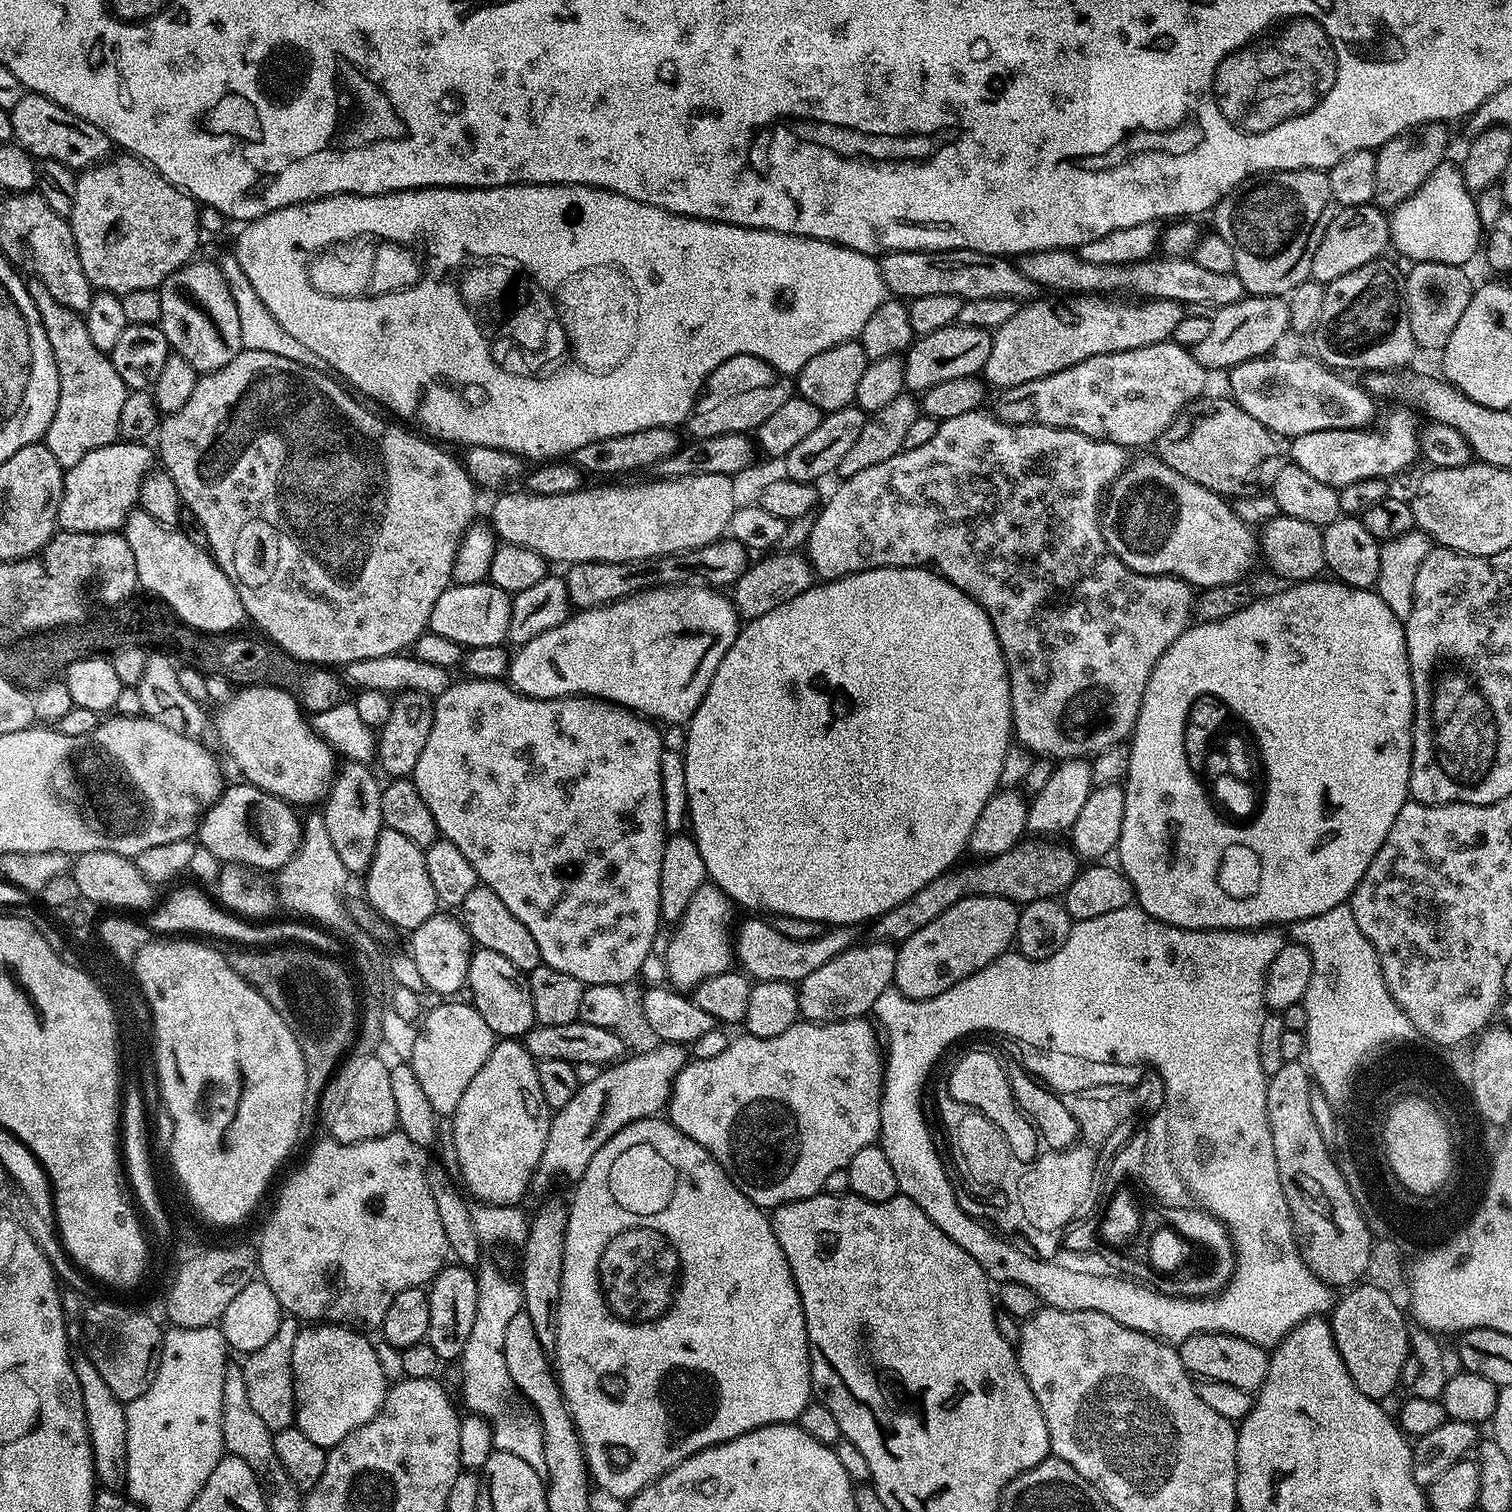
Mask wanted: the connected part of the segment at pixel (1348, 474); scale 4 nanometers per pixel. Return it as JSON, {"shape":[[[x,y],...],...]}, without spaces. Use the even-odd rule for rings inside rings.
{"shape":[[[1398,406],[1384,421],[1380,428],[1351,428],[1350,430],[1318,430],[1314,434],[1291,437],[1291,463],[1302,466],[1306,474],[1326,482],[1326,486],[1337,490],[1350,486],[1352,482],[1363,480],[1388,480],[1399,472],[1404,472],[1418,460],[1420,452],[1420,433],[1416,426],[1415,411],[1407,412],[1407,407]]]}

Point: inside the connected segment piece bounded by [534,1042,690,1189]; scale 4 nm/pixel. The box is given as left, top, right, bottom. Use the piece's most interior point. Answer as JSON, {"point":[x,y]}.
{"point":[636,1088]}

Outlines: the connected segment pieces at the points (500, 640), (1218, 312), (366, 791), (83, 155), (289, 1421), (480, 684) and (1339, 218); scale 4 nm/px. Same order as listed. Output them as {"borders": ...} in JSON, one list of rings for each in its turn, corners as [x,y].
{"borders":[[[[490,582],[478,584],[453,583],[434,602],[428,628],[442,638],[459,640],[465,649],[478,646],[503,645],[508,640],[512,614],[512,596]]],[[[1245,294],[1238,302],[1230,302],[1230,306],[1215,309],[1211,322],[1210,334],[1206,334],[1206,338],[1202,338],[1202,342],[1198,342],[1198,346],[1194,346],[1190,351],[1192,357],[1209,373],[1220,371],[1223,373],[1242,362],[1250,362],[1257,360],[1260,356],[1275,353],[1279,349],[1276,347],[1283,342],[1284,335],[1289,335],[1290,332],[1290,306],[1283,296],[1250,296]]],[[[348,762],[336,774],[328,799],[322,805],[322,815],[326,822],[327,833],[336,853],[350,874],[367,873],[378,846],[380,829],[384,827],[382,818],[381,781],[376,781],[374,773],[364,762]]],[[[25,94],[10,111],[10,115],[15,143],[37,161],[53,160],[62,162],[67,168],[83,170],[107,161],[113,151],[112,140],[106,134],[102,134],[98,126],[86,122],[86,118],[78,118],[78,114],[70,114],[70,110],[58,106],[58,102],[45,96]]],[[[295,1318],[281,1319],[274,1338],[262,1346],[262,1350],[254,1350],[243,1357],[247,1397],[255,1413],[272,1433],[281,1432],[284,1428],[293,1427],[296,1418],[296,1395],[294,1394],[294,1378],[292,1377],[292,1359],[294,1358],[294,1342],[298,1342],[301,1321]]],[[[457,679],[442,695],[435,697],[434,722],[430,730],[430,738],[426,738],[426,746],[422,746],[422,754],[418,754],[418,766],[414,766],[410,777],[418,786],[418,794],[422,794],[422,802],[426,802],[426,806],[430,806],[430,814],[434,814],[434,822],[438,826],[440,836],[445,840],[454,842],[454,846],[458,846],[458,850],[462,850],[462,854],[466,854],[466,858],[470,861],[470,866],[474,866],[477,881],[486,885],[490,890],[494,890],[494,894],[498,894],[498,898],[502,898],[502,902],[506,905],[506,910],[510,910],[510,914],[514,914],[514,918],[518,918],[518,922],[522,922],[522,926],[526,926],[526,930],[530,930],[530,935],[533,936],[534,942],[538,942],[538,954],[541,961],[546,966],[550,966],[554,970],[562,970],[562,974],[570,974],[570,978],[578,978],[578,982],[585,986],[589,984],[627,985],[627,980],[634,979],[639,974],[640,967],[647,962],[648,955],[652,952],[652,943],[656,940],[656,931],[662,926],[659,910],[659,879],[661,877],[666,831],[664,825],[662,774],[659,772],[659,766],[662,763],[662,754],[666,749],[666,743],[660,737],[659,730],[656,729],[659,727],[651,719],[633,712],[630,708],[621,708],[618,704],[605,702],[599,698],[589,698],[587,696],[530,698],[526,694],[522,694],[517,688],[513,688],[511,684],[503,679],[463,679]]],[[[1375,203],[1340,208],[1330,222],[1318,250],[1314,250],[1311,279],[1328,285],[1342,274],[1350,274],[1368,262],[1374,262],[1385,255],[1390,248],[1390,220],[1385,209]]]]}

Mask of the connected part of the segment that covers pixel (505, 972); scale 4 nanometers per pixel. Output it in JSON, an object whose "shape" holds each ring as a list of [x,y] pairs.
{"shape":[[[481,947],[475,949],[468,971],[467,987],[472,992],[472,1003],[482,1014],[493,1035],[503,1039],[524,1038],[536,1027],[534,998],[530,998],[528,977],[502,954]]]}

